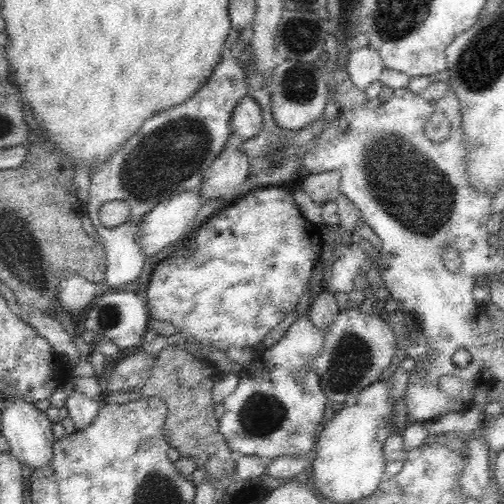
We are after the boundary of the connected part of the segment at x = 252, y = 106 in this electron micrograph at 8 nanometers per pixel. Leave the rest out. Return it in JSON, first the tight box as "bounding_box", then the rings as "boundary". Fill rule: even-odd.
{"bounding_box":[230,94,263,140],"boundary":[[[246,94],[234,108],[230,120],[231,135],[244,140],[253,138],[263,128],[263,113],[260,105]]]}

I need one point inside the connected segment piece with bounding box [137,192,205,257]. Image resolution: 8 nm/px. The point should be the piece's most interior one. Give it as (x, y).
(165, 223)

